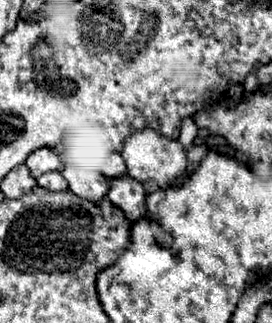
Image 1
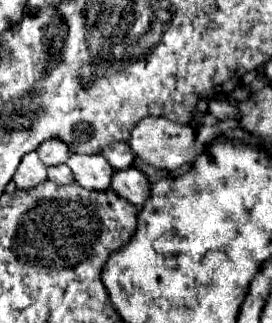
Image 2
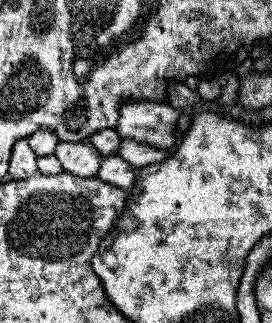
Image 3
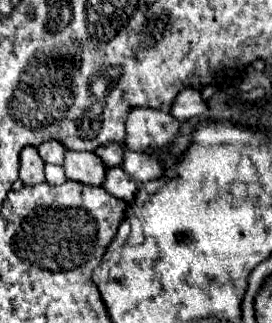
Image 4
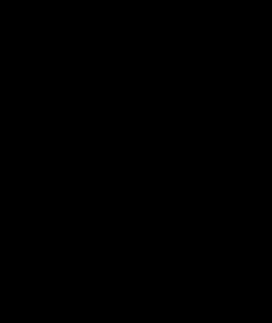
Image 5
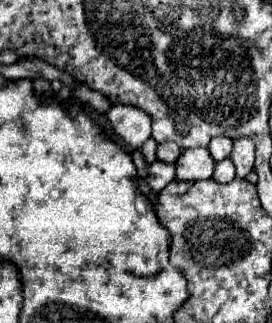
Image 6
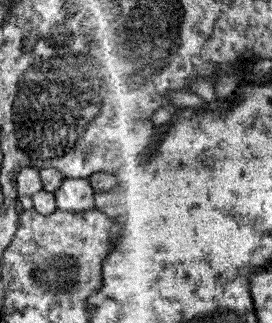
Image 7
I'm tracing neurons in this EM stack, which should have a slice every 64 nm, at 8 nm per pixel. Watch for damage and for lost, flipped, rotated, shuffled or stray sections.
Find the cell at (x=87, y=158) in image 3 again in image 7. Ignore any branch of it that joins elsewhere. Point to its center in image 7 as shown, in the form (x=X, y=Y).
(x=76, y=195)

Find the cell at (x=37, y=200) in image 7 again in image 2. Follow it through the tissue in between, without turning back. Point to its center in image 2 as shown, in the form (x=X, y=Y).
(x=61, y=174)

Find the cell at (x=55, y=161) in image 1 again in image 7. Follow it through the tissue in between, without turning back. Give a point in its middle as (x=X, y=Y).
(x=52, y=180)

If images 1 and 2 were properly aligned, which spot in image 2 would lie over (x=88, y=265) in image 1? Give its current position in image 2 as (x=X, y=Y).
(x=98, y=256)

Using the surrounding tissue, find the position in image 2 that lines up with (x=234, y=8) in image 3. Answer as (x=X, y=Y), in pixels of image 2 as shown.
(x=249, y=26)

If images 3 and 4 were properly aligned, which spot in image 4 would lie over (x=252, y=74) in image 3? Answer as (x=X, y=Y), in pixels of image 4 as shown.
(x=264, y=93)

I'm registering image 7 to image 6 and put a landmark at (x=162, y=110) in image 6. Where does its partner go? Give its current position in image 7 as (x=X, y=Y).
(x=111, y=139)

